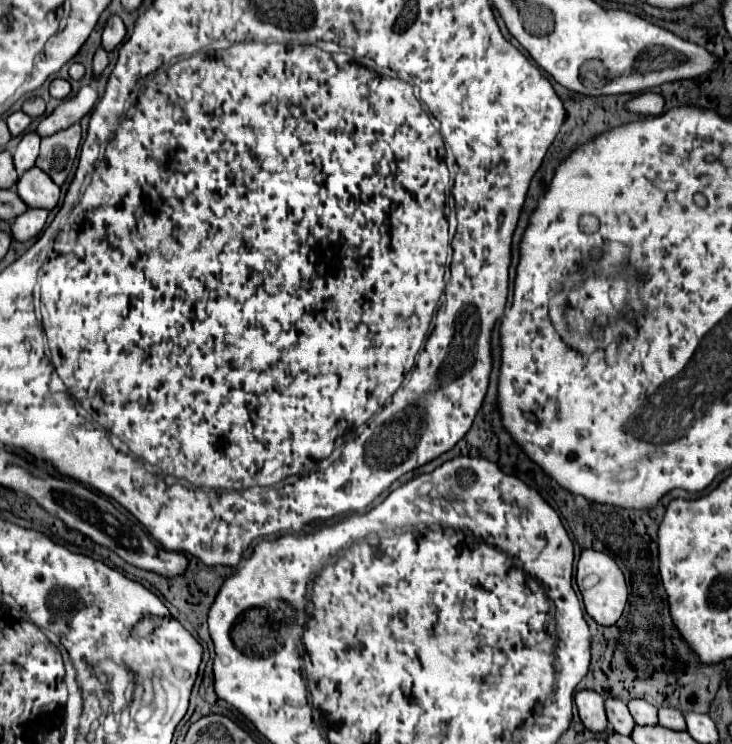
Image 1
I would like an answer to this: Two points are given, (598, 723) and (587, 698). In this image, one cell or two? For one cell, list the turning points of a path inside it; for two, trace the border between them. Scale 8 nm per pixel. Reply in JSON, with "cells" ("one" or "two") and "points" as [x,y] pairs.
{"cells":"one","points":[[594,711]]}

